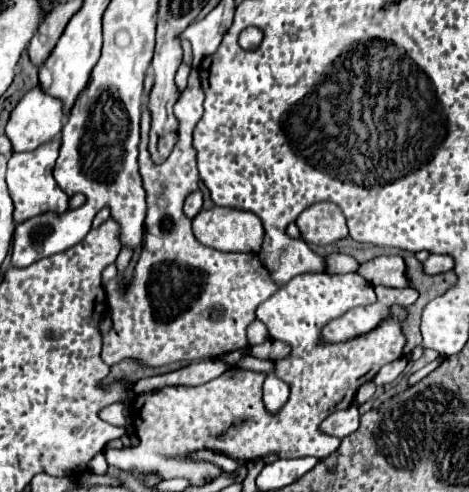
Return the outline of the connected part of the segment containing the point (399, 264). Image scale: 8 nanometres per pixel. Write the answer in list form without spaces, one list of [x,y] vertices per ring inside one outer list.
[[[383,255],[375,257],[359,267],[359,273],[373,285],[387,287],[409,287],[411,279],[407,279],[407,265],[399,255]]]

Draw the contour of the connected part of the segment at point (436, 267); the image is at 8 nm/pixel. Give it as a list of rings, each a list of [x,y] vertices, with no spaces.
[[[431,255],[425,263],[423,263],[425,273],[435,275],[435,273],[445,273],[453,269],[453,257],[449,255]]]

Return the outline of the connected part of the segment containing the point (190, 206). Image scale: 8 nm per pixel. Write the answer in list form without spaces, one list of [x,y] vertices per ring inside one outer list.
[[[197,190],[185,199],[185,215],[193,219],[201,209],[203,209],[203,193]]]

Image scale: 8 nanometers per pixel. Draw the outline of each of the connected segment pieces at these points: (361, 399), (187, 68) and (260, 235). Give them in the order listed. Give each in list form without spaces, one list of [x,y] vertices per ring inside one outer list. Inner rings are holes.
[[[373,381],[365,383],[365,385],[357,391],[357,395],[355,395],[355,405],[363,405],[365,401],[369,401],[369,399],[373,397],[373,393],[375,393],[375,383],[373,383]]]
[[[183,63],[183,65],[179,67],[179,71],[177,71],[177,75],[175,75],[175,83],[179,85],[181,91],[187,87],[187,79],[189,79],[189,73],[191,73],[191,71],[193,71],[193,65],[189,65],[189,63]]]
[[[213,207],[201,211],[193,219],[193,233],[203,245],[209,245],[219,251],[241,251],[241,253],[259,253],[261,243],[265,239],[265,229],[263,223],[257,219],[257,215],[229,207]]]

